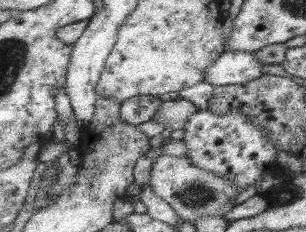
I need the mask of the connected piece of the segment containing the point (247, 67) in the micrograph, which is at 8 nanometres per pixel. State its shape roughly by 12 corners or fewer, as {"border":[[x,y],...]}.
{"border":[[225,51],[204,71],[213,86],[269,75],[251,52]]}

